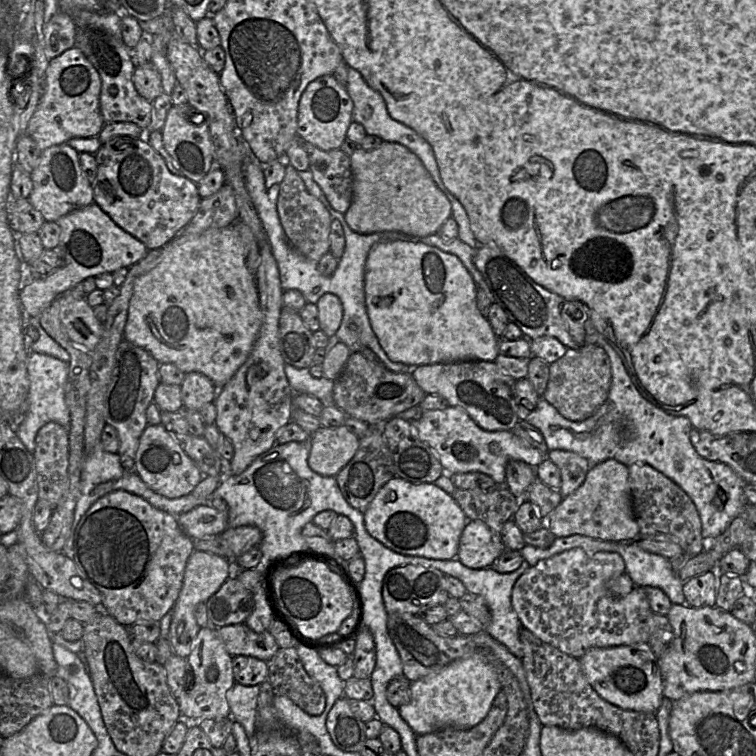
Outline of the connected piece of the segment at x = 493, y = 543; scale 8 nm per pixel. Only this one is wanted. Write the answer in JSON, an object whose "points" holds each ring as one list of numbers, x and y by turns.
{"points":[[471,520,461,534,456,558,468,568,482,569,492,566,506,550,500,534,482,521]]}

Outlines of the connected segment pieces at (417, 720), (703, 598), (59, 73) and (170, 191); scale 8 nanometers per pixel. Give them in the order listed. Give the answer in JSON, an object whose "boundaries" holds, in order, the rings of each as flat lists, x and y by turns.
{"boundaries":[[[461,658,435,675,411,682,409,701,398,708,400,716,416,735,445,728,468,730,487,716,501,685,493,666,484,658]],[[707,571,683,582,685,604,691,607,715,606,717,578]],[[77,47,49,60,43,94,30,119,27,134,40,151,67,143,73,138,98,136,105,124,100,111,101,79,84,53]],[[130,136,116,137,102,144,95,157,94,202,149,250,166,245,196,214,202,199,198,184,184,175,171,173,163,157,149,142]]]}

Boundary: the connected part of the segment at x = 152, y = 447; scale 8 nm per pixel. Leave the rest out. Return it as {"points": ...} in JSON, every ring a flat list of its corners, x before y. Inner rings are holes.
{"points":[[162,424,149,425,141,435,135,457,135,471,154,492,167,498,179,498,192,493,204,475,195,462,185,453,182,444]]}

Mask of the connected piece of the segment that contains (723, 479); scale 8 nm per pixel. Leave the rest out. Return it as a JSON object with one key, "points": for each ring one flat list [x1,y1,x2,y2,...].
{"points":[[592,323,592,330,585,335,586,344,595,344,602,347,607,353,612,371,612,381,606,401,589,418,583,421,571,421,564,418,558,410,544,398,539,397,536,408,525,420,542,433,549,450,567,450,586,458,592,465,607,459,615,459,630,466,635,463,645,463,663,473,682,488,694,503,701,521,701,536,704,549,706,542,718,537,728,525,745,509,747,502,744,497,744,487,747,484,729,466,701,457,690,441,690,432,693,428,690,420,685,416,670,415,657,408,639,392,633,383,623,361,612,345,601,335]]}

